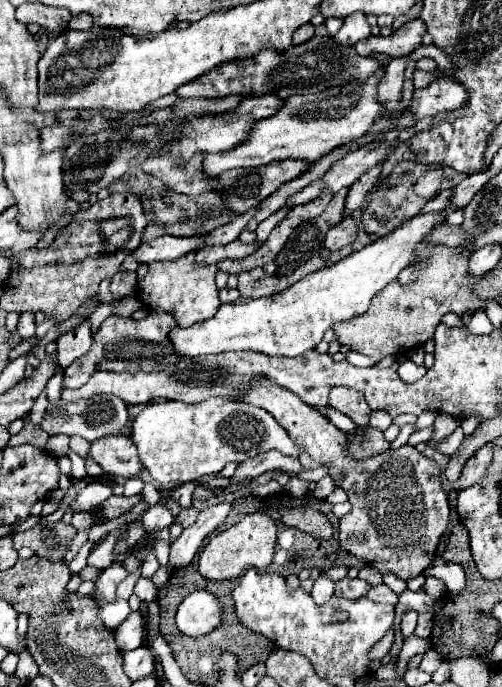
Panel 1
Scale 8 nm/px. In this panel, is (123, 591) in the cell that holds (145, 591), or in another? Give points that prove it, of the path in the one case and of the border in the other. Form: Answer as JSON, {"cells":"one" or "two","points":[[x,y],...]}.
{"cells":"two","points":[[133,593],[134,586],[138,583],[138,580],[141,577]]}

